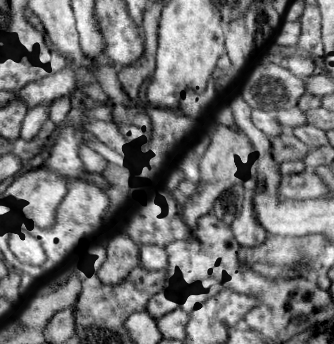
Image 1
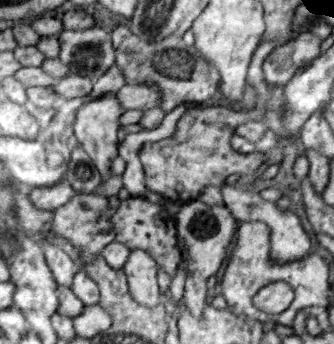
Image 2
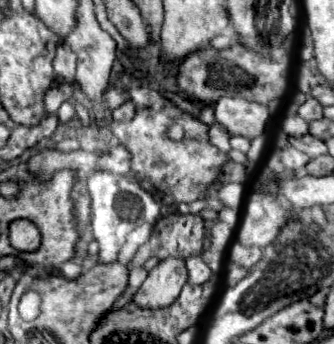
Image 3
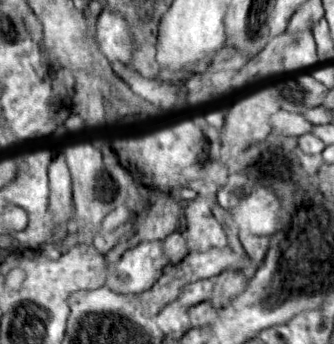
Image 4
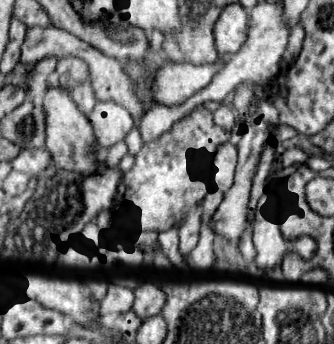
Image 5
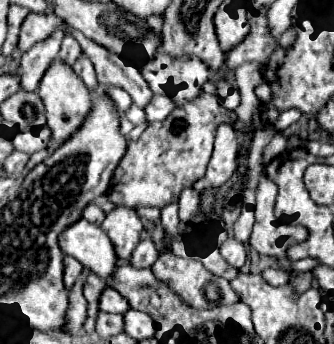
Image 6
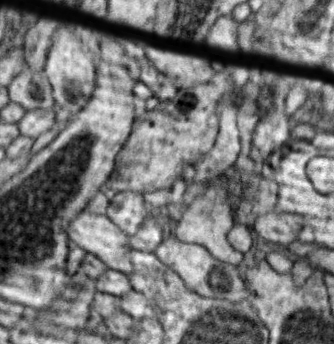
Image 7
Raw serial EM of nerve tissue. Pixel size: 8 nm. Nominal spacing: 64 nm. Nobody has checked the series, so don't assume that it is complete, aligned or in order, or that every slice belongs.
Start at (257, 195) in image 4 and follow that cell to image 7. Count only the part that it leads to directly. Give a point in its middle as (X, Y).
(97, 234)

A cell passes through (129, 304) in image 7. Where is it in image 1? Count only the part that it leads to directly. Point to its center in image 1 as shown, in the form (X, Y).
(140, 328)

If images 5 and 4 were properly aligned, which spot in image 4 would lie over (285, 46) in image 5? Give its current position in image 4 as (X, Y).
(58, 58)

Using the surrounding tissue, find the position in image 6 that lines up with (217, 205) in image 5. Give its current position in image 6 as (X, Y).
(217, 190)

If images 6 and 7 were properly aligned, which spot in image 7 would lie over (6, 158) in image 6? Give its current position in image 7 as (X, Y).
(11, 143)

